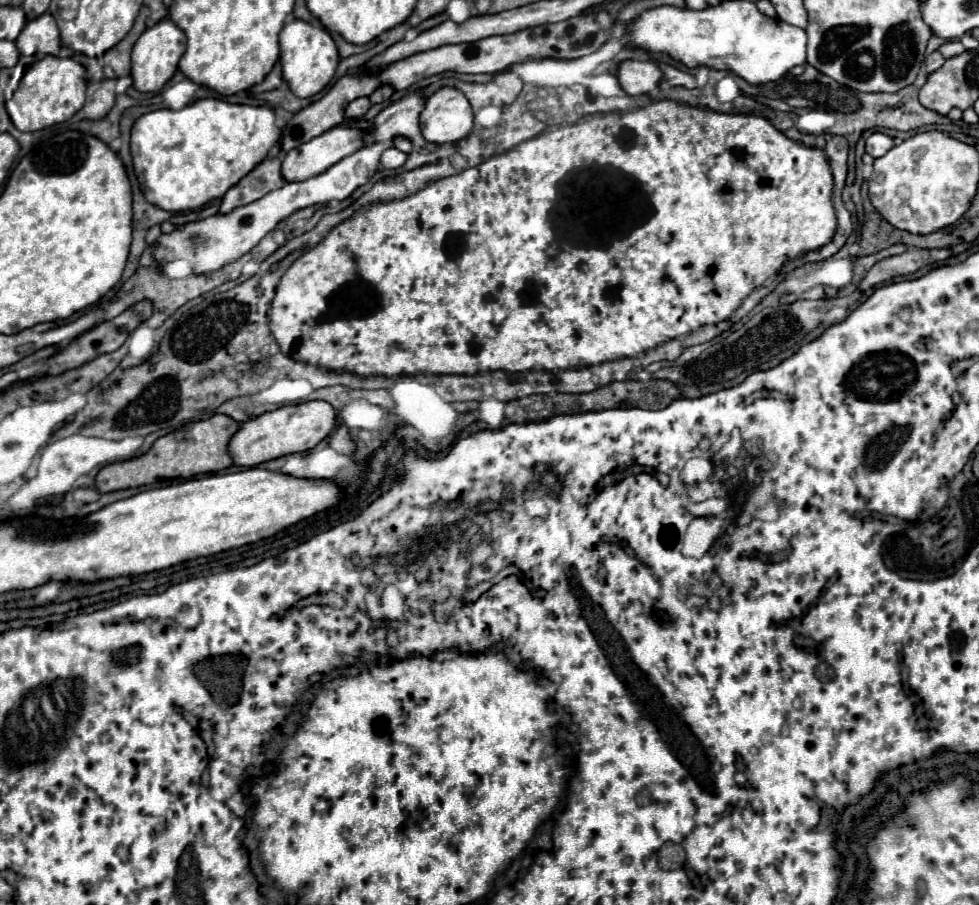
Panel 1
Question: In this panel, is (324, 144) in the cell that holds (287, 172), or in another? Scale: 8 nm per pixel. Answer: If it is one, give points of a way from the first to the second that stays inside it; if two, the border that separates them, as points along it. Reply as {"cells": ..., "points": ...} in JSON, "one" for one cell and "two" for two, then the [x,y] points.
{"cells":"one","points":[[305,159]]}

